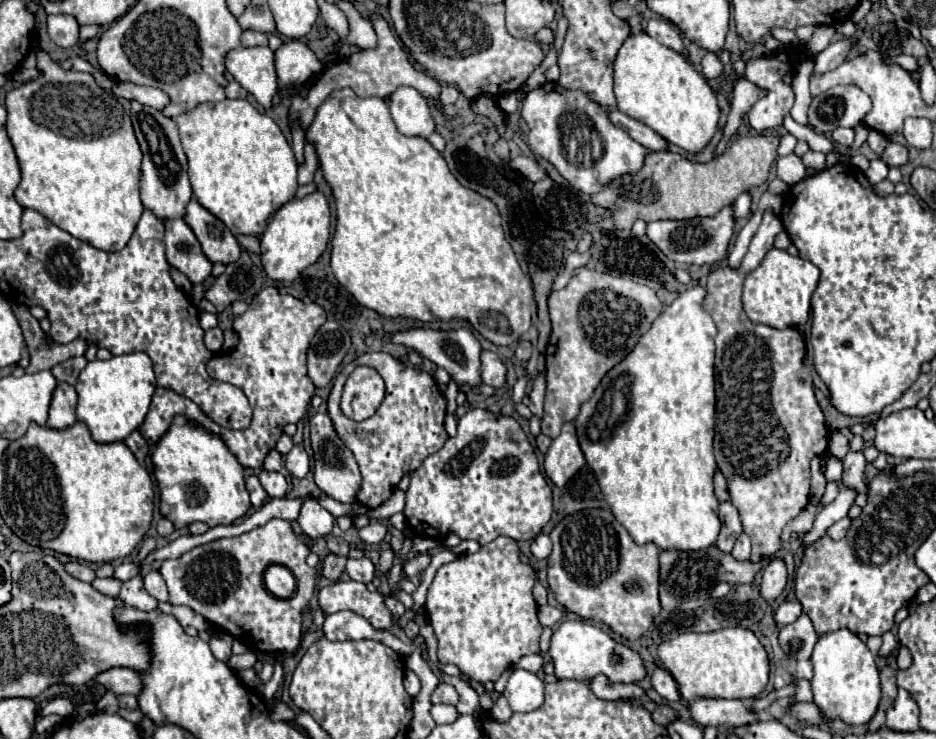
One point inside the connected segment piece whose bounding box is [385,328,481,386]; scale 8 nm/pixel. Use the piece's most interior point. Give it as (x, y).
(457, 351)

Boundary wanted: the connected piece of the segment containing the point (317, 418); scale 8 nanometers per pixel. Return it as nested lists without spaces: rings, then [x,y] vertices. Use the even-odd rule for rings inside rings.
[[[317,412],[311,422],[311,448],[313,448],[313,460],[315,460],[315,468],[313,468],[313,476],[315,476],[315,484],[327,494],[327,496],[333,496],[335,500],[339,502],[345,502],[345,504],[351,504],[355,502],[355,496],[357,496],[357,490],[361,486],[361,472],[359,472],[359,466],[353,458],[353,452],[339,440],[335,428],[333,428],[333,422],[327,414],[321,414]]]

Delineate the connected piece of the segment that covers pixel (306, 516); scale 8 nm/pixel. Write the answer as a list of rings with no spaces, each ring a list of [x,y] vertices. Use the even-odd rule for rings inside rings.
[[[307,500],[303,506],[301,506],[301,512],[299,512],[299,518],[297,518],[301,530],[317,540],[317,538],[325,538],[327,534],[331,534],[333,526],[335,526],[335,518],[319,506],[317,500]]]

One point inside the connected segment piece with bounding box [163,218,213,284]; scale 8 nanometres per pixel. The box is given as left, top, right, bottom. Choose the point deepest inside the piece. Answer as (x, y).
(182, 250)

